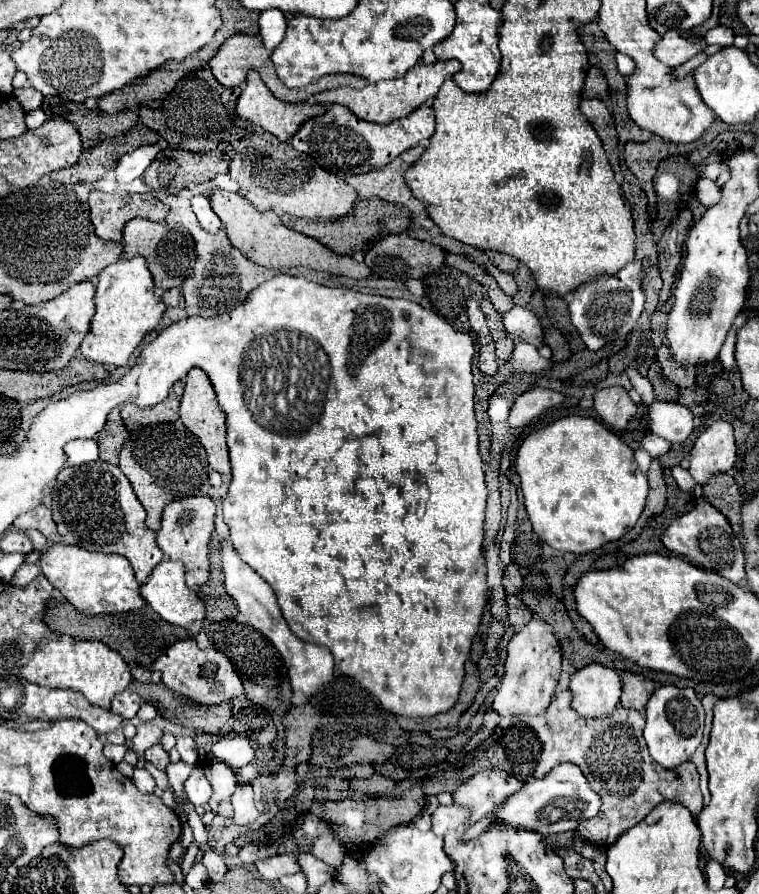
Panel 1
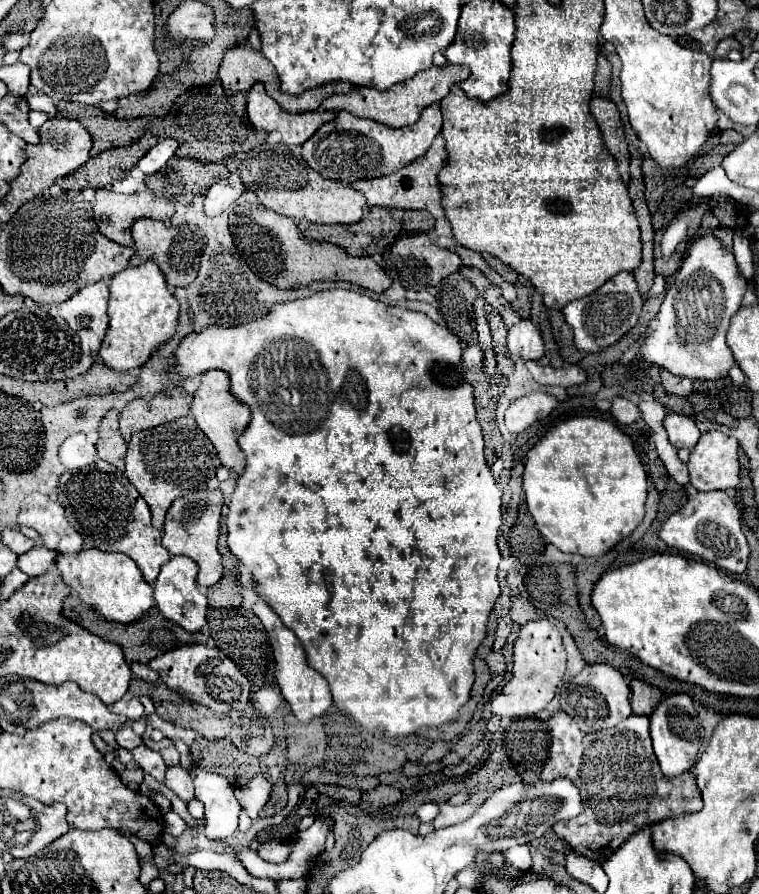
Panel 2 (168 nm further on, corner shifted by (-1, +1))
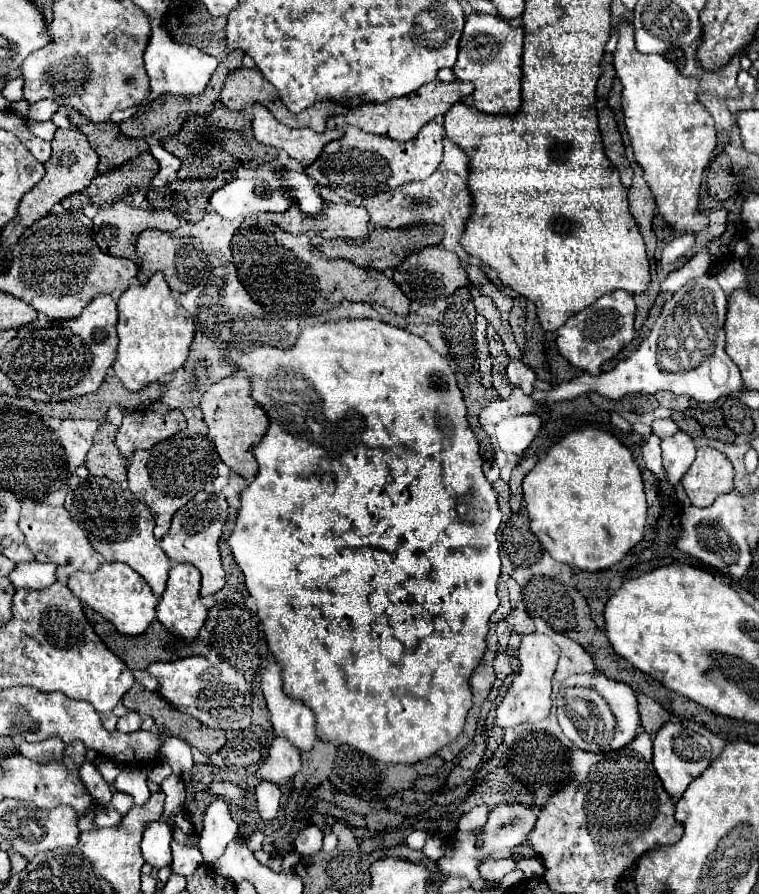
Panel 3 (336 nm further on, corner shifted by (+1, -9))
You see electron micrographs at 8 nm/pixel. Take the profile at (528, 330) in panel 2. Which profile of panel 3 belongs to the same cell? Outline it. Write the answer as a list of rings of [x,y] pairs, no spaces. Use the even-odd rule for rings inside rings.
[[[512,359],[512,361],[510,361],[510,365],[506,367],[506,377],[508,377],[508,383],[510,383],[512,387],[520,387],[526,395],[532,393],[536,375],[534,375],[520,359]]]

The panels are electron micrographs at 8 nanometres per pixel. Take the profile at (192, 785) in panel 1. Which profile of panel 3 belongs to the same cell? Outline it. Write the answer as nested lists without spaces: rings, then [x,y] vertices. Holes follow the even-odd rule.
[[[216,799],[210,803],[206,817],[204,817],[204,829],[200,833],[200,853],[204,857],[204,863],[212,863],[218,859],[226,845],[236,837],[238,825],[230,817],[230,807],[224,799]]]

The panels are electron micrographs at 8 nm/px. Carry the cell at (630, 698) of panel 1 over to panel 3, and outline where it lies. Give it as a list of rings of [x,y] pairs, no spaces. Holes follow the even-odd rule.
[[[638,693],[638,707],[640,707],[640,719],[642,719],[642,729],[650,735],[654,735],[664,723],[672,719],[672,715],[654,699],[646,697],[644,693]]]

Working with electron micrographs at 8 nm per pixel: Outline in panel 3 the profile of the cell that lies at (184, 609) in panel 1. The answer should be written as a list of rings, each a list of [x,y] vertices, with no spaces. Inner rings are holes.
[[[176,563],[170,569],[170,577],[166,583],[166,591],[160,597],[160,603],[156,607],[158,621],[172,633],[179,635],[185,642],[191,643],[198,637],[200,627],[206,621],[208,609],[200,601],[200,571],[190,563]]]

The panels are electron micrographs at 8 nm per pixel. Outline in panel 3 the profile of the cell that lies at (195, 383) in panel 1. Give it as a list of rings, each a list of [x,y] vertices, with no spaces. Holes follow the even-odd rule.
[[[232,375],[210,385],[202,395],[202,413],[208,427],[208,435],[212,437],[220,459],[228,467],[232,467],[238,475],[254,479],[258,463],[256,457],[252,455],[252,449],[256,447],[256,443],[260,443],[262,435],[268,431],[270,419],[268,413],[264,413],[264,407],[260,407],[252,399],[250,379],[246,375]]]

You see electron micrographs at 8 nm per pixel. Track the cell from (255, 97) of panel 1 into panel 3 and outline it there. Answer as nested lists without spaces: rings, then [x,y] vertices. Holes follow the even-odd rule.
[[[260,103],[254,105],[254,137],[264,143],[272,145],[276,149],[284,149],[292,159],[296,159],[300,165],[308,167],[318,159],[320,151],[334,139],[340,139],[344,133],[340,129],[316,133],[312,129],[292,129],[286,125],[280,125],[276,117]]]

